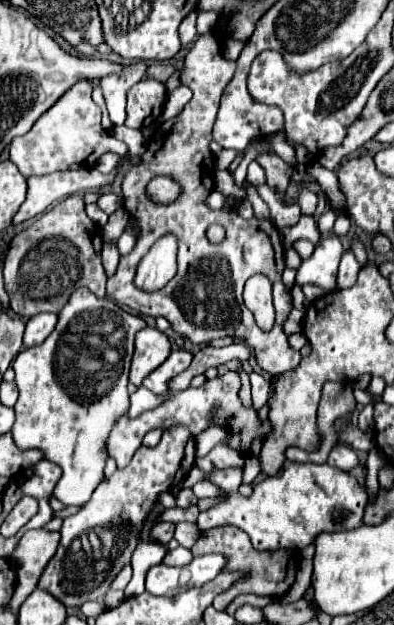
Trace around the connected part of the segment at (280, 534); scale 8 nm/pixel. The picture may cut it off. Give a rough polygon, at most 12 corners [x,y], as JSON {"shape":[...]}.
{"shape":[[285,461],[251,497],[199,513],[257,551],[361,525],[367,491],[327,463]]}

